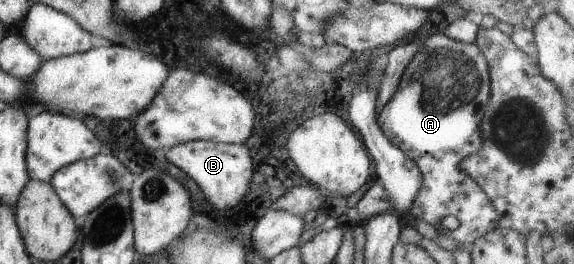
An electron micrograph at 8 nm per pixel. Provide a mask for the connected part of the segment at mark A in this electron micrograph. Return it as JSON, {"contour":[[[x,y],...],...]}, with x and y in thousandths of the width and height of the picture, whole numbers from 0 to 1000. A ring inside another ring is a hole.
{"contour":[[[753,129],[739,148],[695,295],[693,326],[679,379],[662,413],[660,489],[692,564],[728,625],[735,689],[711,811],[721,830],[749,845],[779,905],[798,913],[817,936],[833,898],[866,860],[868,822],[854,754],[841,720],[800,633],[800,614],[826,583],[840,553],[834,470],[841,443],[854,356],[850,239],[834,182],[824,163],[798,159],[772,129]],[[777,814],[789,814],[800,837],[796,864],[779,871],[767,848]]]}

